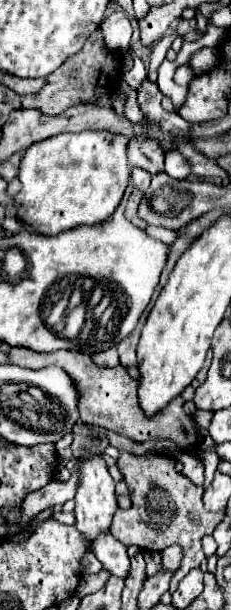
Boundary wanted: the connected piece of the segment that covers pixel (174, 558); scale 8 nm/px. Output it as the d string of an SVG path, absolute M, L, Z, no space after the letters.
M172 544L168 546L164 552L162 552L162 570L174 570L180 566L180 560L182 560L182 552L180 552L180 546Z

